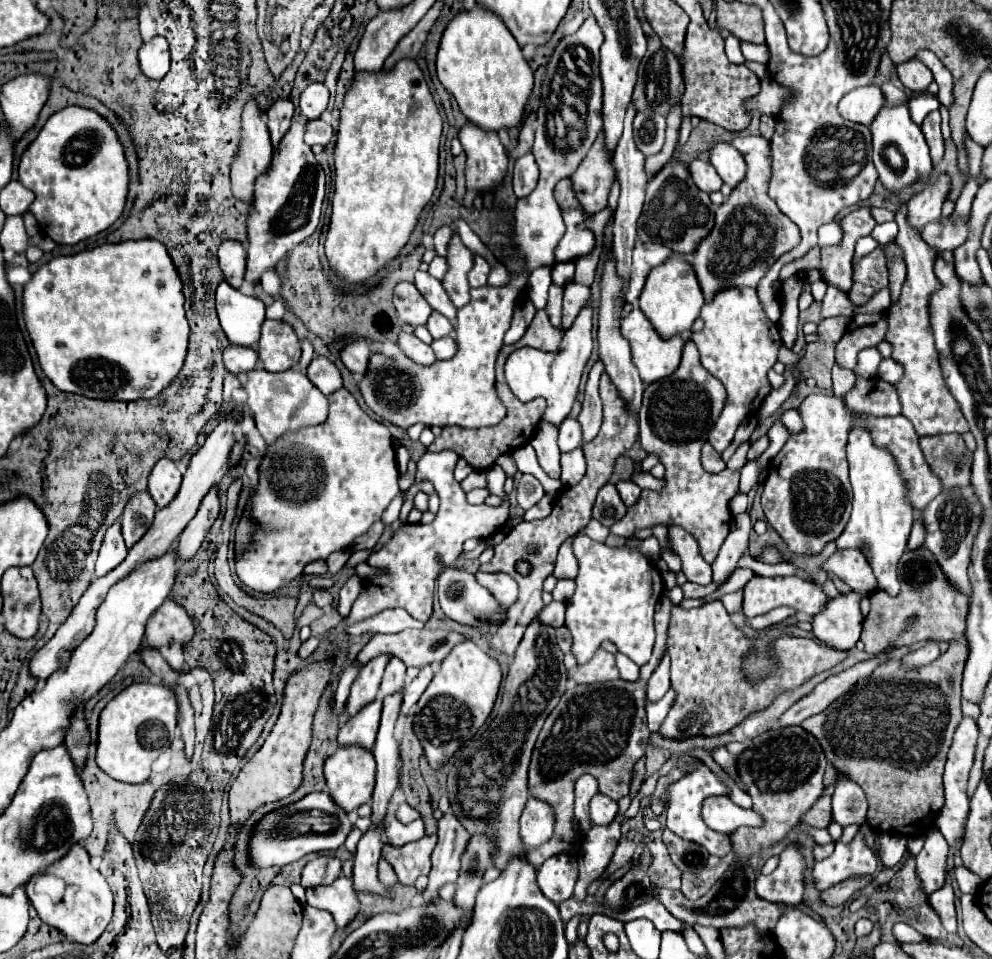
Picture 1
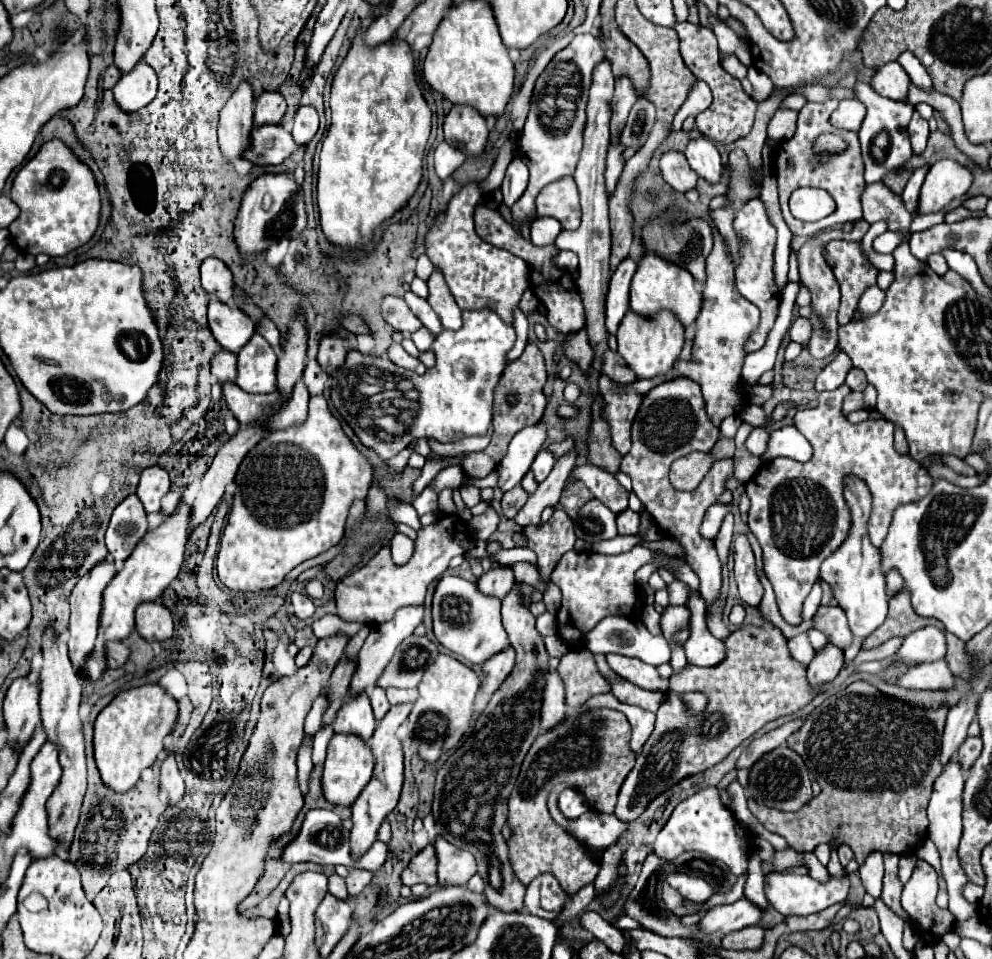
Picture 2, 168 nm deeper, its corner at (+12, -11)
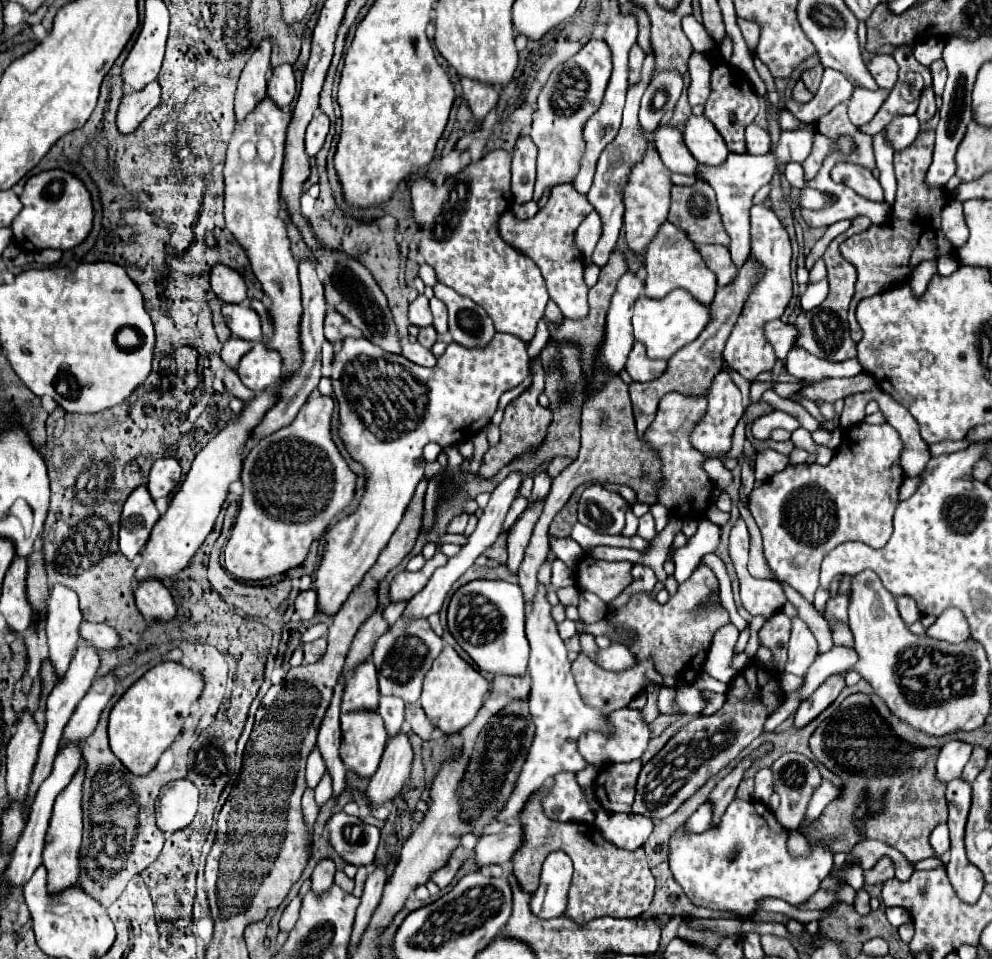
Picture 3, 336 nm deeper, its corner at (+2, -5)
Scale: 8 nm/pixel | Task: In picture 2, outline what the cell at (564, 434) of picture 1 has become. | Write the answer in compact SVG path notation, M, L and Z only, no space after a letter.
M539 451L533 465L531 465L531 473L535 475L535 481L537 483L543 483L547 479L547 475L551 473L555 465L555 459L553 459L553 453L551 451Z

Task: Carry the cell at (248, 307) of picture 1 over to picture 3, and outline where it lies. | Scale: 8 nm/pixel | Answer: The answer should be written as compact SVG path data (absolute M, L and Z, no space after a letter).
M225 303L223 317L235 337L245 341L261 341L261 319L249 305Z

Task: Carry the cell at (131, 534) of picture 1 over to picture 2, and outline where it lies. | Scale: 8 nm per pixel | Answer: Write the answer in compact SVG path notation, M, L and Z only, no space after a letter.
M137 495L125 497L123 503L115 507L105 535L107 549L117 565L121 565L131 555L131 551L141 541L145 531L147 517L143 511L143 503L139 503Z

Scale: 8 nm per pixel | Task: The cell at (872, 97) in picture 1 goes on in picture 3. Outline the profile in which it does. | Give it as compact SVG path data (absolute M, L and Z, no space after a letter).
M857 87L853 91L851 99L849 99L849 119L851 119L851 123L855 123L857 127L869 123L873 119L873 115L879 111L885 97L887 97L885 89L869 91L869 89Z

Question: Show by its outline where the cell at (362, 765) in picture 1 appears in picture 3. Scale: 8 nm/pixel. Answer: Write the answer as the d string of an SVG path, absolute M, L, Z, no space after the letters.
M343 713L341 715L341 761L359 777L373 777L379 767L387 733L379 713Z

